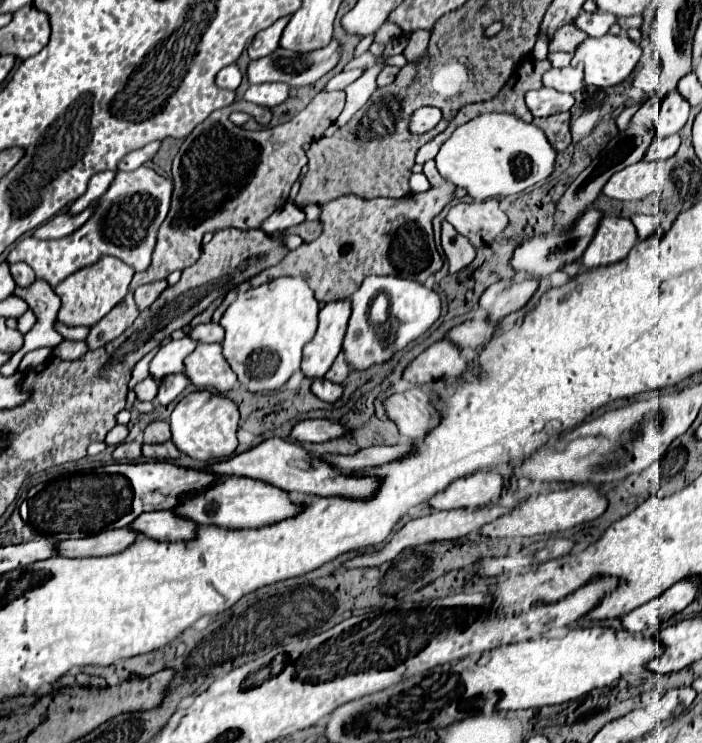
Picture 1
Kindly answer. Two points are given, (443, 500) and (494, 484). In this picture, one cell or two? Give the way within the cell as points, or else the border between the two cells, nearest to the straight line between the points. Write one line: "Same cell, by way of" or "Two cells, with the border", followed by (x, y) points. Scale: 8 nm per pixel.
Same cell, by way of (469, 492)

